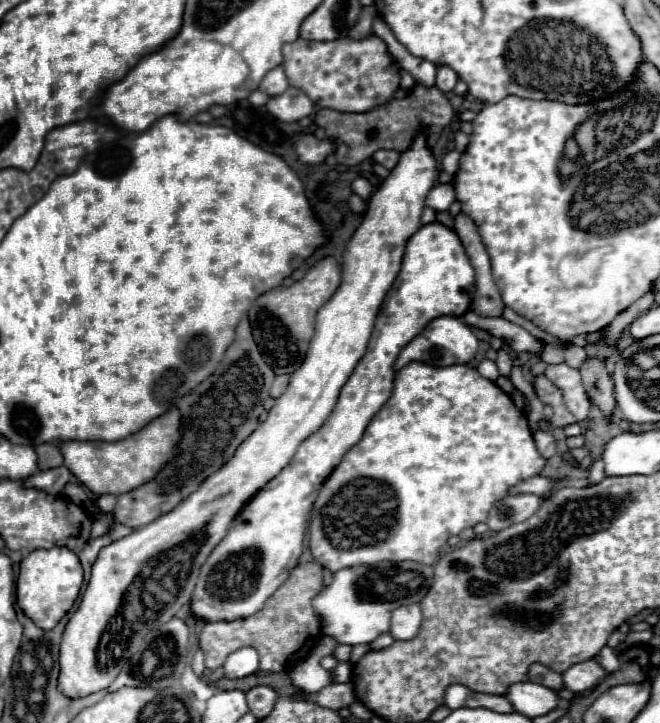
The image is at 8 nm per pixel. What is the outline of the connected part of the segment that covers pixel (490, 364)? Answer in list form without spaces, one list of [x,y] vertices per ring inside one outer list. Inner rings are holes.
[[[489,359],[481,361],[481,365],[477,367],[477,371],[479,371],[485,379],[491,379],[491,381],[497,379],[497,365],[495,365],[495,361],[489,361]]]

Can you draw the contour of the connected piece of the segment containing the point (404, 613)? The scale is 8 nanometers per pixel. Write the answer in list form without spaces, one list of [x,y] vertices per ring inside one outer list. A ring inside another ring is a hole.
[[[403,605],[399,609],[395,609],[395,613],[391,615],[391,637],[393,639],[413,639],[419,633],[421,627],[421,609],[419,605]]]

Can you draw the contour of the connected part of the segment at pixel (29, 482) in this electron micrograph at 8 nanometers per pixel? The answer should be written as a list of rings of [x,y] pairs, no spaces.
[[[65,465],[57,467],[57,469],[49,469],[49,471],[39,471],[31,477],[27,477],[23,481],[23,485],[27,487],[33,487],[33,489],[43,489],[45,493],[51,493],[51,495],[59,495],[63,491],[63,487],[69,483],[71,479],[71,473]]]

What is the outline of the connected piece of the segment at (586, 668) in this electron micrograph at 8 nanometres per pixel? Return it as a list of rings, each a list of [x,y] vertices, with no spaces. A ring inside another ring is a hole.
[[[589,659],[589,661],[569,667],[561,677],[563,677],[565,689],[569,689],[571,693],[581,693],[581,691],[593,687],[595,683],[603,681],[607,677],[607,673],[597,661]]]

